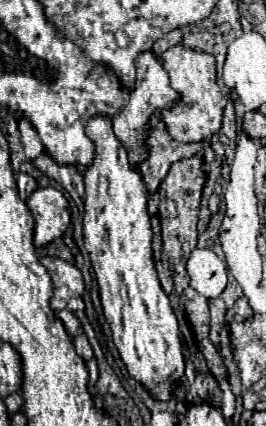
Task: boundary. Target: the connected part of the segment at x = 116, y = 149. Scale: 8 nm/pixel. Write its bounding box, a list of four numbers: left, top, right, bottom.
[84,117,184,401]

